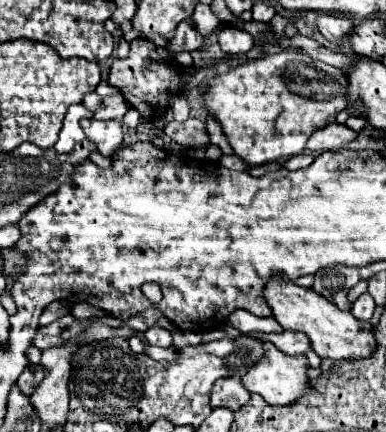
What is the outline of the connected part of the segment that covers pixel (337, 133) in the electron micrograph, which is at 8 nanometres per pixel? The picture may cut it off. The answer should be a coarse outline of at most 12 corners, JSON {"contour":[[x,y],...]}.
{"contour":[[329,123],[309,137],[309,151],[329,151],[357,137],[347,125]]}

